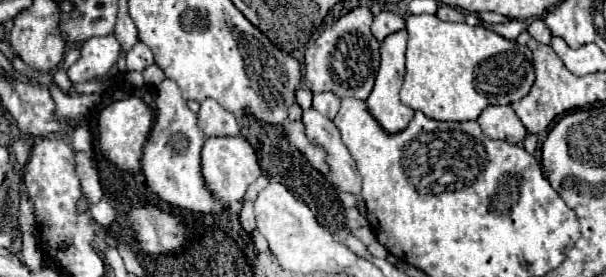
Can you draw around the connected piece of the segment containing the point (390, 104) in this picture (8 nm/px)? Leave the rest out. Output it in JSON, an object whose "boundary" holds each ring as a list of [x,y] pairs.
{"boundary":[[[405,29],[401,32],[393,32],[393,36],[387,36],[381,42],[381,66],[379,66],[379,72],[375,78],[373,92],[367,100],[369,112],[389,134],[401,132],[413,118],[413,110],[409,106],[401,104],[401,100],[399,100],[399,90],[403,84],[403,76],[405,76],[405,46],[407,46],[407,30]]]}

